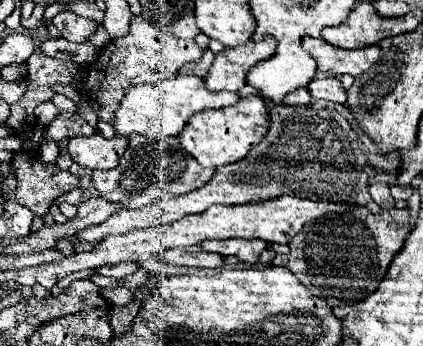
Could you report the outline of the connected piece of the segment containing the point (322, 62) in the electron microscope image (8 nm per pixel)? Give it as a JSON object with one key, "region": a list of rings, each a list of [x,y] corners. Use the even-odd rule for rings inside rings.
{"region":[[[303,37],[303,49],[315,57],[317,69],[331,77],[339,77],[345,73],[359,77],[381,55],[381,49],[377,45],[363,47],[361,51],[345,51],[315,37]]]}

